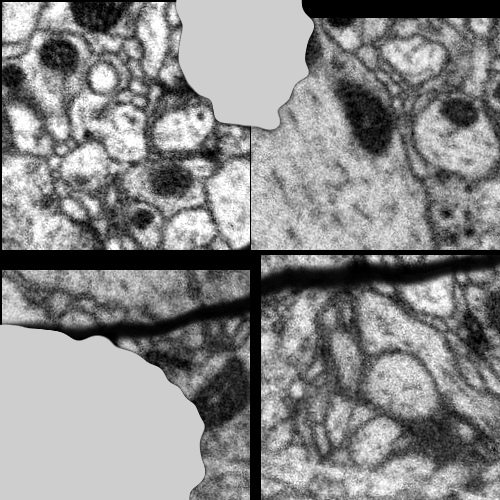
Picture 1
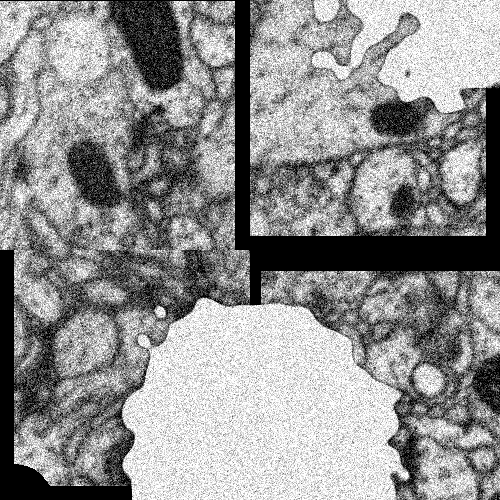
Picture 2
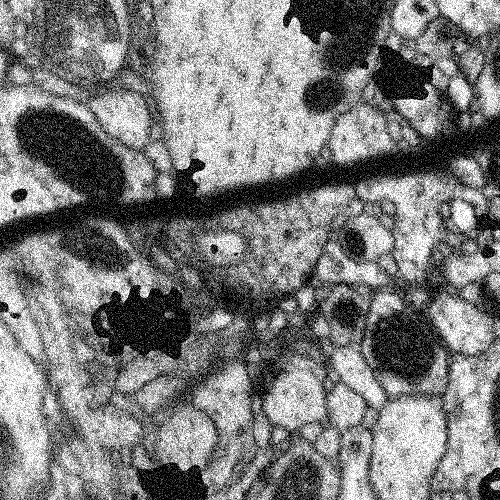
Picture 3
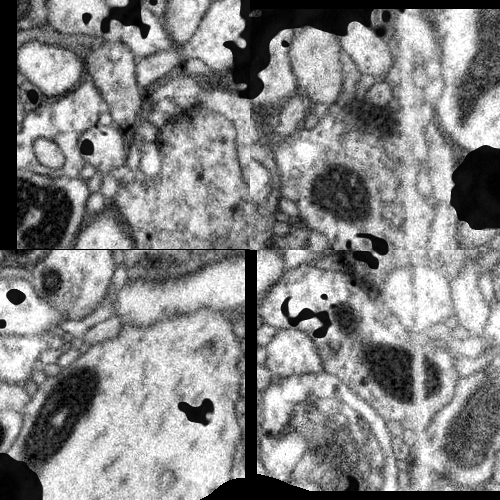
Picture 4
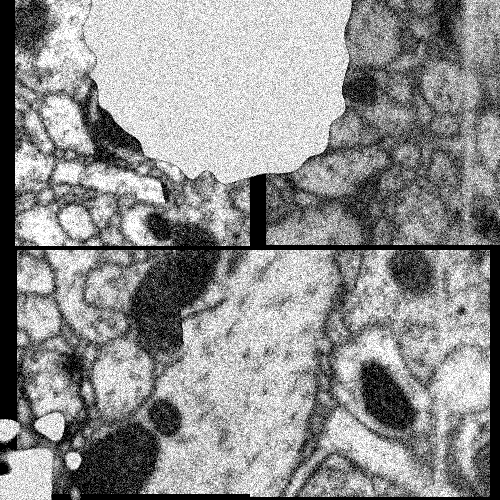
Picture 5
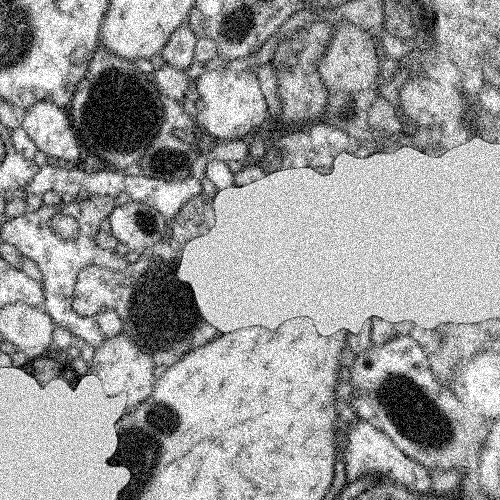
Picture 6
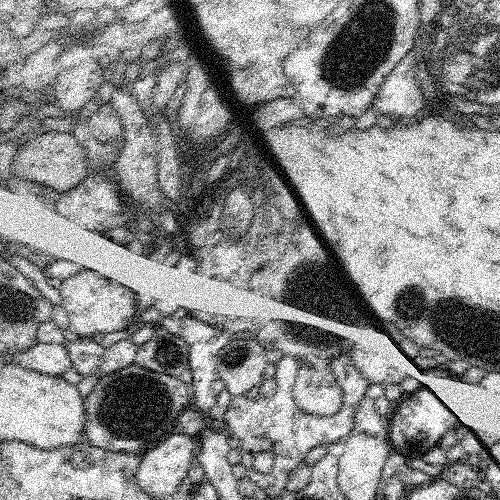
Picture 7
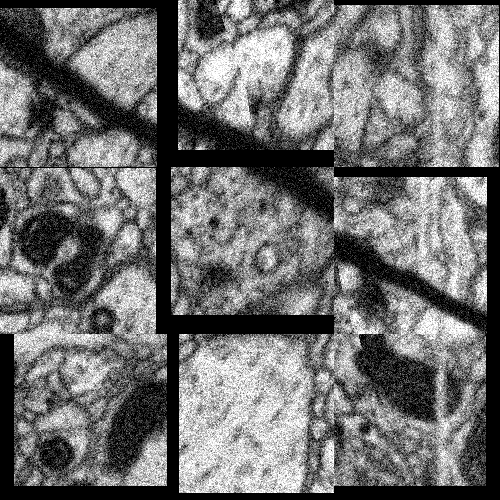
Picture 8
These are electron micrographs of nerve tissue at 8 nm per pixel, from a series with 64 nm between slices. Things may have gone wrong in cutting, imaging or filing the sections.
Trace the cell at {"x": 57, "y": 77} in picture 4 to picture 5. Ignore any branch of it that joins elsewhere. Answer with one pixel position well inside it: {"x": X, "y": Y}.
{"x": 63, "y": 116}

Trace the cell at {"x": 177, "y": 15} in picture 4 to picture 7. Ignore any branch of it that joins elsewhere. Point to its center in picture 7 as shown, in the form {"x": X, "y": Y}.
{"x": 85, "y": 355}

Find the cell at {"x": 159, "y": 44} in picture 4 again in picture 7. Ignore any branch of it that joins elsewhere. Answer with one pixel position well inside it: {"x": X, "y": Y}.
{"x": 123, "y": 354}

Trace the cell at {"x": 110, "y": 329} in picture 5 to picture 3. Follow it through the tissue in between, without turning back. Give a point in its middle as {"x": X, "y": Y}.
{"x": 416, "y": 196}

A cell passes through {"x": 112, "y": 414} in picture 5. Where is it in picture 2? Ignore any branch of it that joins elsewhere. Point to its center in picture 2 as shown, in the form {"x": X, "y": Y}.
{"x": 384, "y": 196}

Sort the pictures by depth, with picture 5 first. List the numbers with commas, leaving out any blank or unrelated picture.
5, 6, 7, 3, 2, 1, 8, 4

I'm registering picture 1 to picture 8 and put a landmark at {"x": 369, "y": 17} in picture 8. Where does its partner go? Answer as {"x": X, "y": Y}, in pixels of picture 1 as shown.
{"x": 460, "y": 418}

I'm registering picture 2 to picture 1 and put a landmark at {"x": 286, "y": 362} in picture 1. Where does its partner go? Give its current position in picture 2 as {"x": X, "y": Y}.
{"x": 96, "y": 244}

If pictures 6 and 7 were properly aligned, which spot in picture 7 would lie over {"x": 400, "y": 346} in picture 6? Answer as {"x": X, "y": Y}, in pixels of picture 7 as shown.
{"x": 297, "y": 70}

